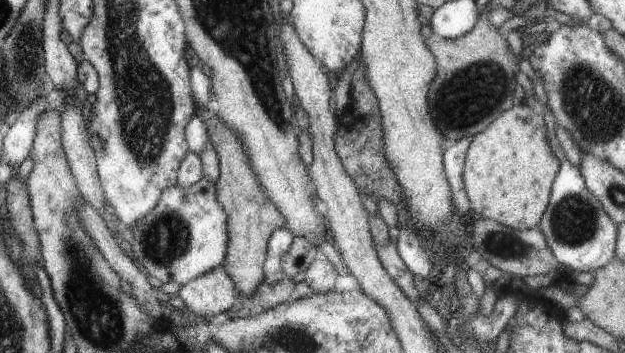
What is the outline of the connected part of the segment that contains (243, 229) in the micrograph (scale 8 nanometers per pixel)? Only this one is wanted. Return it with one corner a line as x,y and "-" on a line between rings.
197,108
196,114
205,122
208,138
218,153
220,176
216,187
217,201
227,213
229,239
224,267
227,275
233,279
238,293
251,297
257,291
259,283
263,281
263,262
268,257
268,239
273,231
285,225
283,223
285,219
279,213
279,209
269,201
269,197
265,197
237,133
225,125
225,121
215,110
210,108
209,111
203,111

